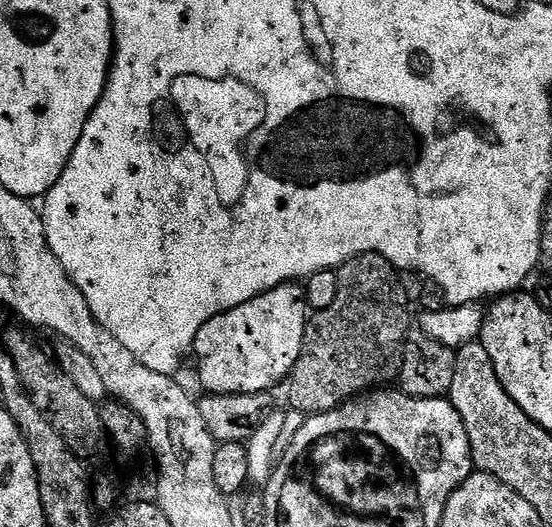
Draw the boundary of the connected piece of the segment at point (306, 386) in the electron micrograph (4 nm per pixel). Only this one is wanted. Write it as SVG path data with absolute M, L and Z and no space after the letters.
M376 251L347 259L336 271L338 297L334 305L311 316L304 334L304 352L298 357L292 374L286 380L291 410L303 411L306 416L320 415L323 411L335 411L373 389L383 388L391 381L399 380L404 356L404 342L408 339L408 291L404 288L401 272L386 257Z

